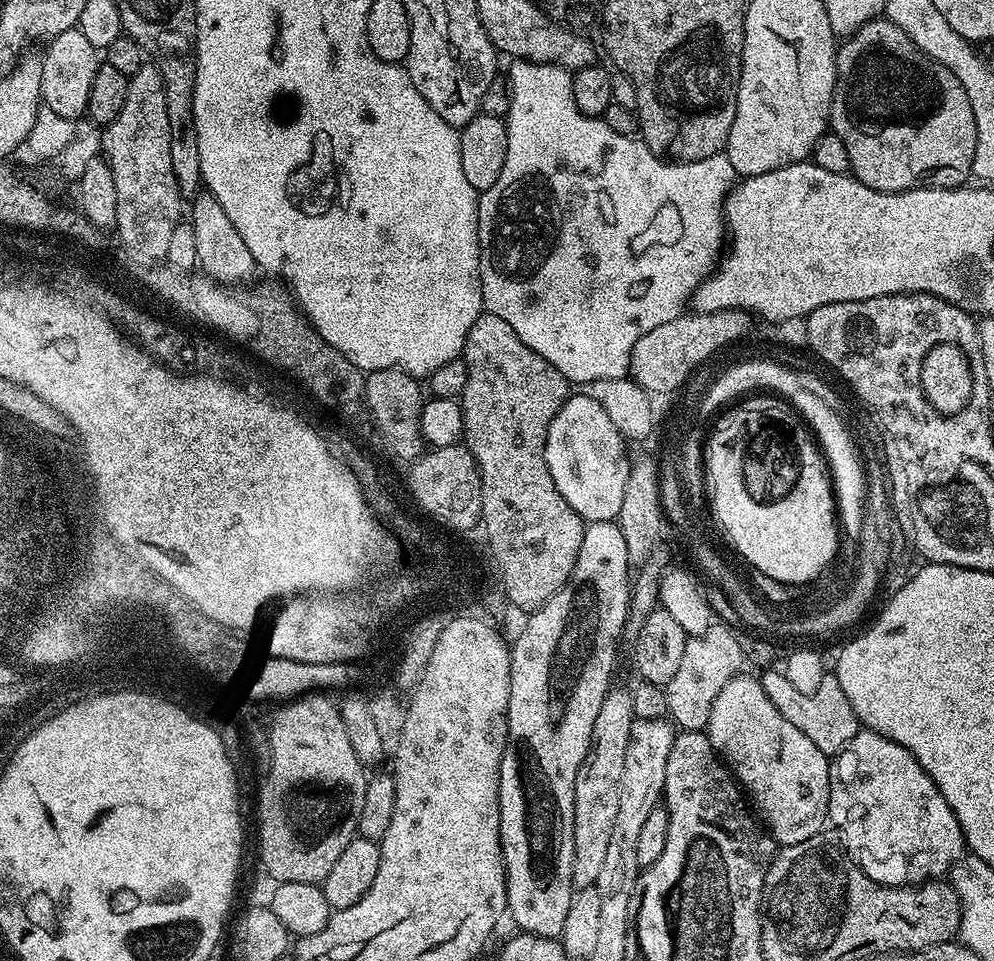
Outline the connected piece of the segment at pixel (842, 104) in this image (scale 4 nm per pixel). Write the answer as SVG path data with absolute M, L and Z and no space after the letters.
M877 18L866 22L851 37L845 39L836 50L836 85L832 99L831 131L842 138L842 146L846 146L846 154L850 154L848 163L851 175L866 186L883 192L905 192L911 188L959 188L969 183L972 176L972 163L976 153L976 127L974 126L974 110L970 110L970 98L966 98L966 90L962 90L962 82L950 74L942 65L934 63L920 53L906 38L906 32L887 18Z

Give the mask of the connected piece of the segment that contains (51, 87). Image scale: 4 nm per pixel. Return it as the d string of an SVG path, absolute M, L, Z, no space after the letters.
M79 27L71 28L62 34L51 37L47 41L46 47L48 49L42 52L42 90L40 91L43 107L54 110L54 114L58 114L67 120L79 121L79 116L83 117L88 110L90 86L94 86L94 74L98 74L100 69L102 63L101 53L94 46L90 46L86 34L82 34Z

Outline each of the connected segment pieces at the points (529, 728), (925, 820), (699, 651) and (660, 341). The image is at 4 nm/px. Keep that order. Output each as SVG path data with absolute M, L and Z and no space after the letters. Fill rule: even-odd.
M594 520L591 521L584 529L584 537L582 538L582 548L578 552L577 561L574 563L574 570L571 576L571 582L562 586L553 597L551 597L536 612L531 613L527 617L528 620L524 624L524 629L516 636L516 641L511 641L510 651L512 661L510 662L510 698L508 699L508 741L506 742L506 750L504 757L500 763L500 845L502 846L502 854L504 855L504 873L506 874L506 894L508 895L507 915L512 916L512 920L517 924L520 932L529 932L535 936L559 937L566 921L566 914L570 911L570 906L574 897L574 885L572 882L572 871L574 870L574 782L578 778L580 769L584 767L585 760L588 759L588 751L592 748L592 735L594 734L594 718L598 718L598 710L602 710L602 702L606 698L612 680L612 667L616 664L616 643L620 640L620 635L624 632L624 624L629 623L628 604L631 602L632 589L630 587L630 554L626 554L626 538L622 538L622 530L616 520Z
M862 730L840 752L831 757L828 774L834 774L834 780L828 780L834 784L834 806L842 808L842 802L856 802L856 796L862 796L862 802L884 806L892 810L892 824L896 830L896 846L890 848L890 858L884 856L886 868L874 868L870 874L874 874L874 882L885 884L891 888L903 888L905 886L920 886L925 882L935 881L936 876L951 873L952 867L958 861L965 859L966 845L962 826L950 810L946 798L938 790L936 783L922 770L918 758L906 750L906 746L898 746L890 738L886 738L877 732ZM854 754L870 754L872 762L870 766L854 766L854 762L862 762L862 758L854 758ZM858 768L858 774L854 770ZM860 770L866 770L862 774ZM878 876L878 878L875 878Z
M713 626L701 636L688 636L684 641L682 662L674 678L663 685L668 716L677 729L686 732L702 732L708 727L714 698L722 694L722 686L741 675L746 653L741 637L731 627Z
M725 308L717 312L697 312L674 318L674 322L662 322L662 326L654 326L650 334L642 334L632 351L630 365L631 379L649 394L671 392L685 387L688 380L686 373L697 361L707 365L712 355L721 351L725 341L731 335L739 335L748 327L744 316L736 315Z

